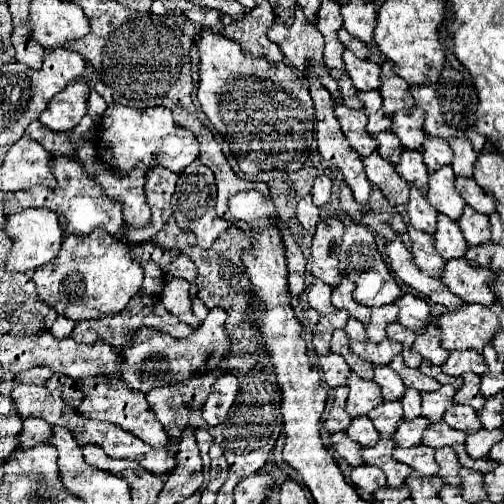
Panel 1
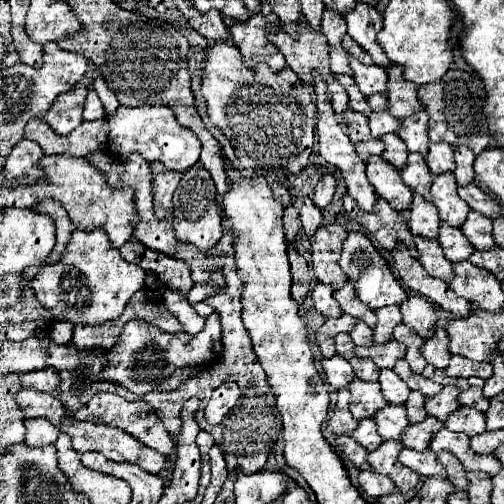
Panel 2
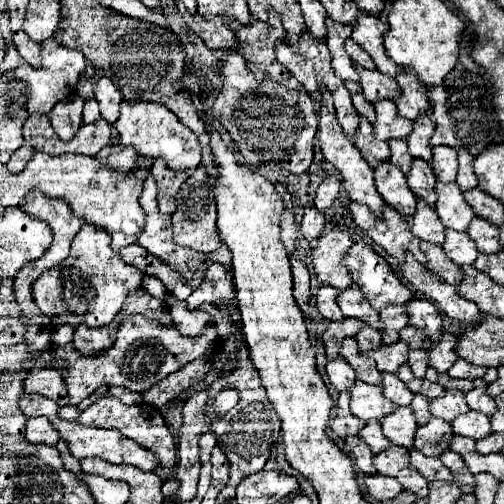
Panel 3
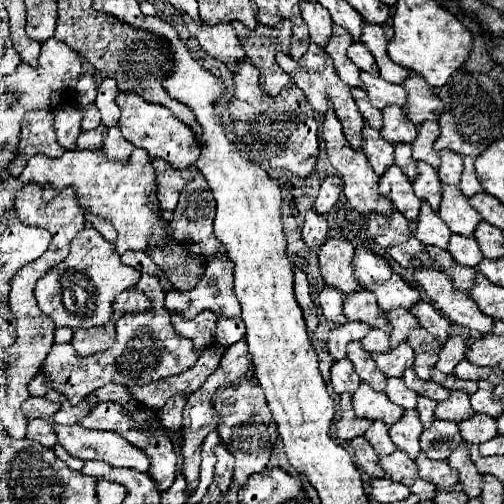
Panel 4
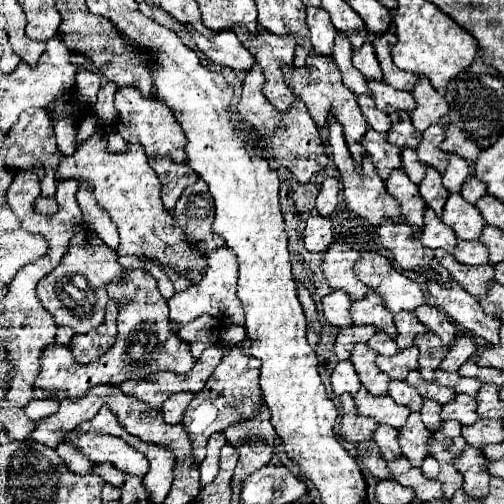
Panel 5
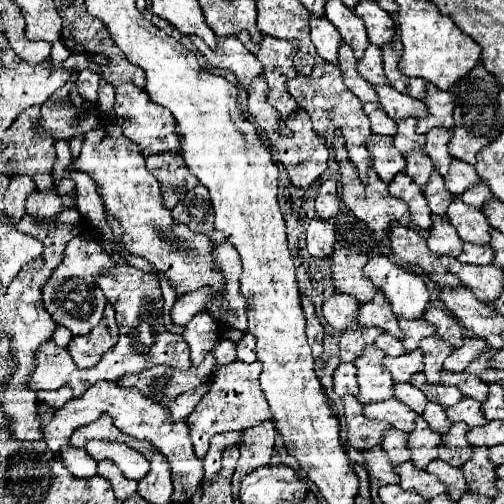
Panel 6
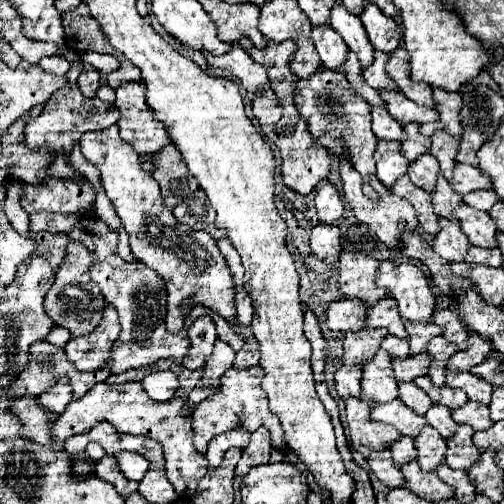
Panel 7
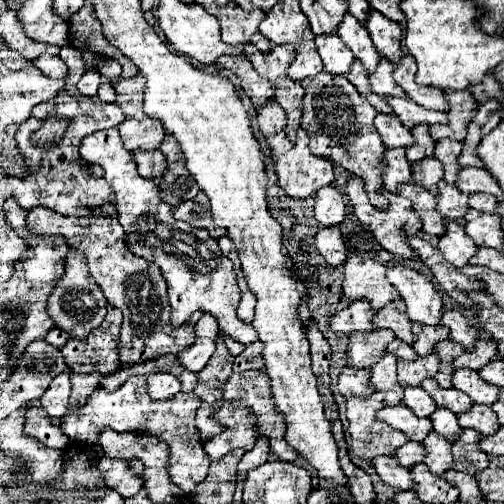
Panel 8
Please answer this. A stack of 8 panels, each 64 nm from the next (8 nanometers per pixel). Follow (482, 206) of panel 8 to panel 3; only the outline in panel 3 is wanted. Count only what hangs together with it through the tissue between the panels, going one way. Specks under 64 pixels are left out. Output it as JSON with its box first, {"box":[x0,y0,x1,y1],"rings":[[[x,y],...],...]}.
{"box":[456,150,476,192],"rings":[[[458,150],[458,178],[456,178],[456,184],[460,186],[462,192],[470,190],[472,186],[476,186],[476,174],[472,170],[472,162],[474,162],[474,156],[468,152],[468,150]]]}

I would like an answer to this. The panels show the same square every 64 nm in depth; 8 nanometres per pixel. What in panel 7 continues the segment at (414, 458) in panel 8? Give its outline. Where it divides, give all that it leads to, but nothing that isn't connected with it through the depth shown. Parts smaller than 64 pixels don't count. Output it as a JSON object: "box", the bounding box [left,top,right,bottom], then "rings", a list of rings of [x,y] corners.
{"box":[388,436,418,466],"rings":[[[400,436],[400,440],[396,440],[396,444],[392,444],[392,448],[388,448],[388,450],[390,450],[392,460],[394,460],[396,466],[412,462],[416,458],[416,454],[418,454],[410,436]]]}

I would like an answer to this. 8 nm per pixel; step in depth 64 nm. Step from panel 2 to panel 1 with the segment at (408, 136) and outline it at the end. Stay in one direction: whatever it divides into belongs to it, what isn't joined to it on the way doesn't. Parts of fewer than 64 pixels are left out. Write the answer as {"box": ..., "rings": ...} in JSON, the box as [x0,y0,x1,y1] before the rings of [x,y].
{"box":[390,108,424,150],"rings":[[[412,108],[408,112],[396,112],[396,116],[390,116],[392,120],[392,132],[400,138],[404,148],[420,150],[424,142],[424,112],[420,108]]]}

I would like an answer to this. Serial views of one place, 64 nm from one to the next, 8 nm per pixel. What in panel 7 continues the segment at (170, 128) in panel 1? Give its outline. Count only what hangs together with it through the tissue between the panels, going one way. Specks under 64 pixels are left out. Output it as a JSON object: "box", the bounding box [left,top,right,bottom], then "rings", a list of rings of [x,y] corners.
{"box":[116,82,172,156],"rings":[[[128,82],[116,88],[116,108],[120,112],[120,136],[138,154],[148,156],[172,144],[164,122],[158,122],[152,108],[146,104],[142,82]]]}

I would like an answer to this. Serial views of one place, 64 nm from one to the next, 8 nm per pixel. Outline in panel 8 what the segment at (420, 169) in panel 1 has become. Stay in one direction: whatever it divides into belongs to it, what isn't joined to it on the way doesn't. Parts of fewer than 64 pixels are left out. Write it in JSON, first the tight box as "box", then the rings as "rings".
{"box":[436,180,468,220],"rings":[[[440,180],[436,210],[446,220],[460,220],[468,210],[468,196],[462,194],[456,186],[446,184],[446,180]]]}

